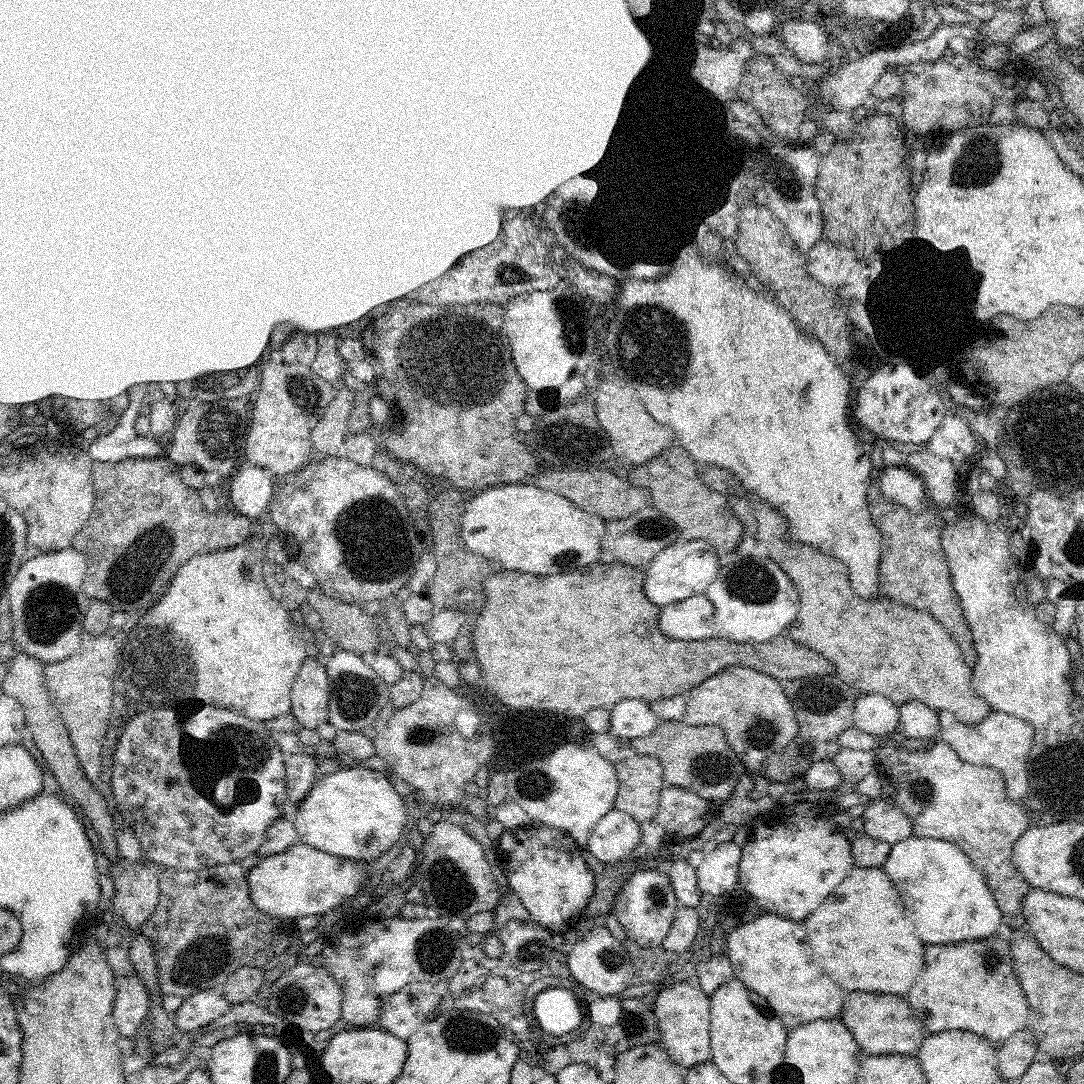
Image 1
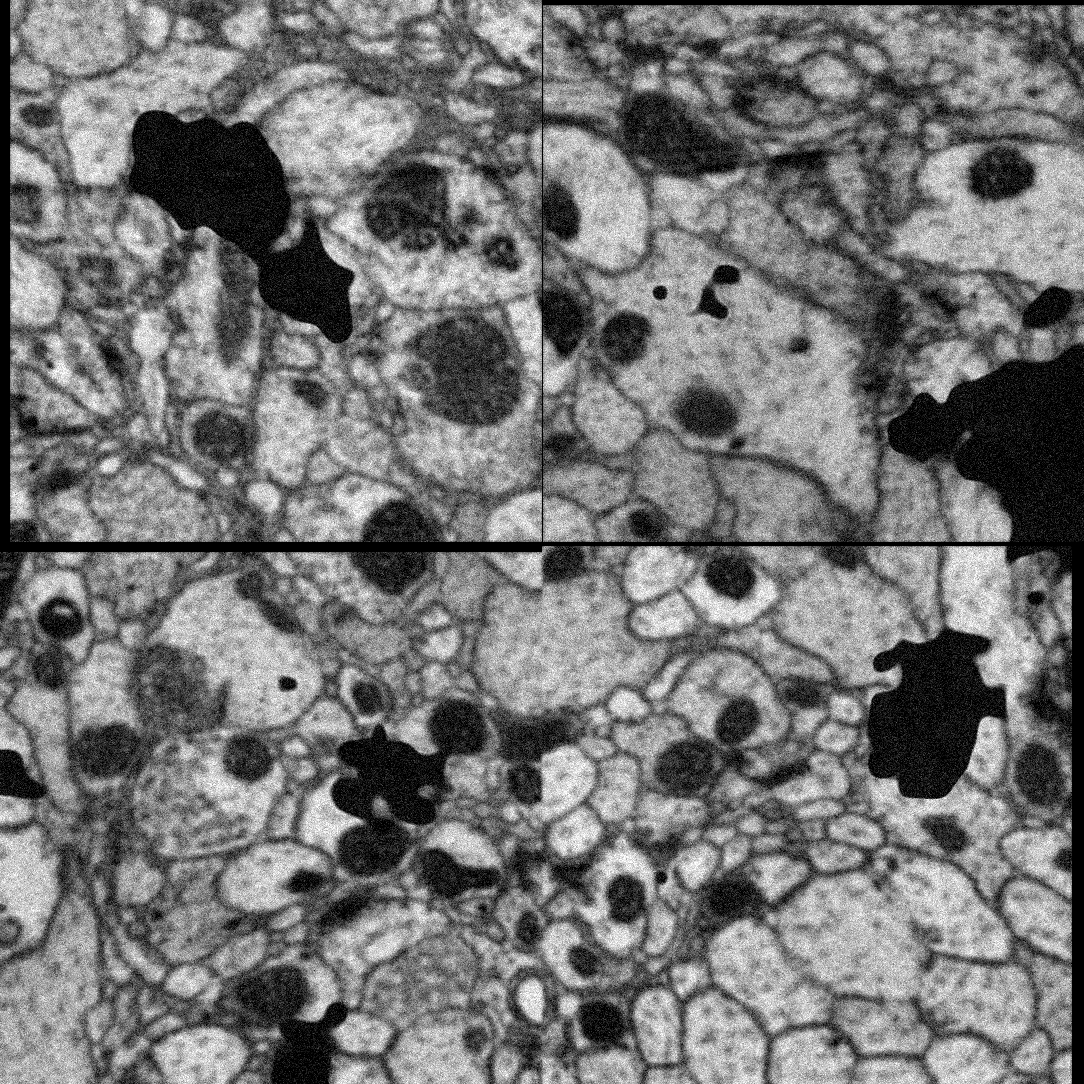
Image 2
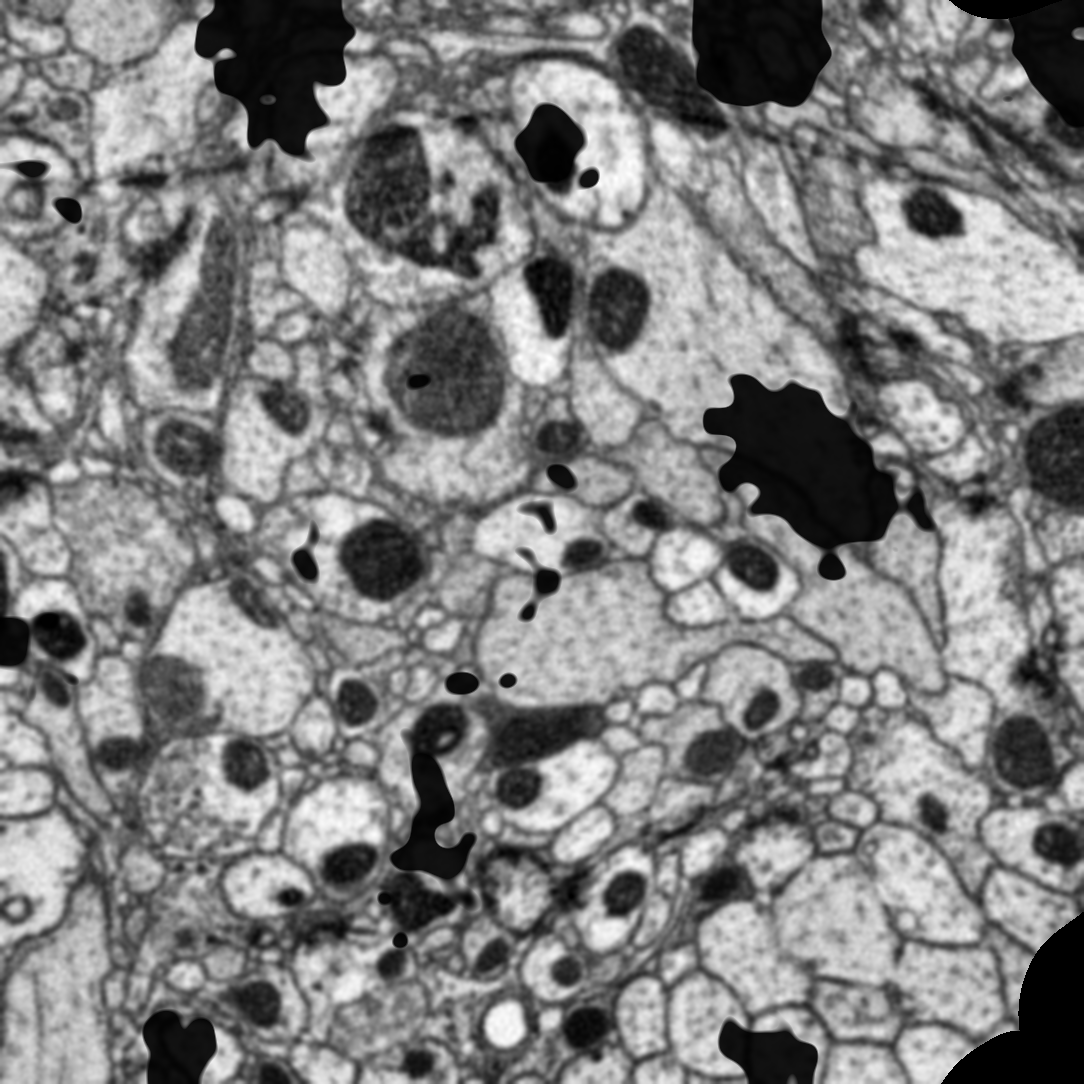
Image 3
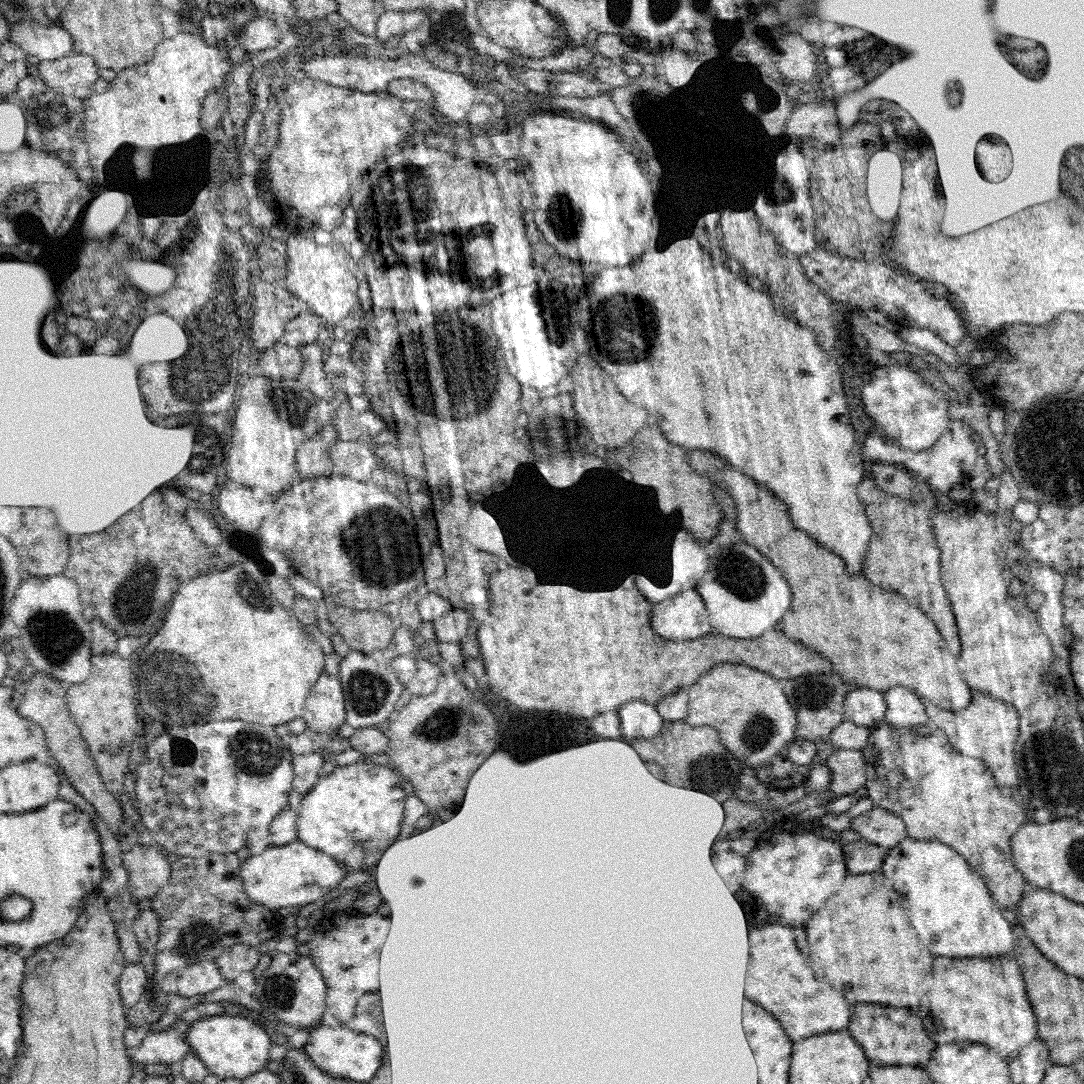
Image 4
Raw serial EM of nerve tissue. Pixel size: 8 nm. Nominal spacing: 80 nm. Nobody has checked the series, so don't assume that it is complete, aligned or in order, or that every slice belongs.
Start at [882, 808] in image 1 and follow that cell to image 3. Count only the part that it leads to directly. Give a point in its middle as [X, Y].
[856, 809]

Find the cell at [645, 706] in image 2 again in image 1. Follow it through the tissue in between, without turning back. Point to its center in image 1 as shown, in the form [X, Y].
[632, 718]

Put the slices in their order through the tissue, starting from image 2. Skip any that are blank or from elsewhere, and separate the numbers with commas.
2, 3, 4, 1

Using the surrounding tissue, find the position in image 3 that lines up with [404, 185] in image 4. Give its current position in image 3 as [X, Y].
[396, 153]

